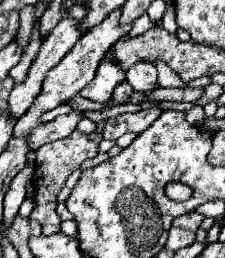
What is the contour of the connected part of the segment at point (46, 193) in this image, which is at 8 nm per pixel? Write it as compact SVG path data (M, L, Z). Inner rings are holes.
M73 130L71 136L67 136L63 140L57 140L57 142L51 142L51 144L45 144L43 148L39 148L35 152L37 154L37 168L35 168L35 174L33 174L33 184L35 184L35 202L37 202L37 206L35 206L35 210L31 212L29 218L37 220L41 224L43 236L51 236L51 234L59 232L61 218L55 212L57 194L65 186L65 180L69 178L69 174L73 170L77 170L83 164L83 160L97 156L99 142L101 142L101 136L97 132L83 134L79 130Z

